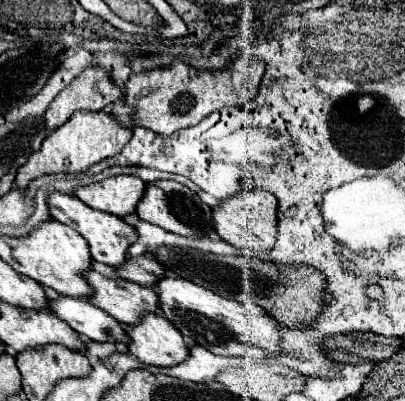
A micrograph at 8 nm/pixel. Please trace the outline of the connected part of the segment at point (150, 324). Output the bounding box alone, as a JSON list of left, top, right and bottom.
[126,314,188,366]

